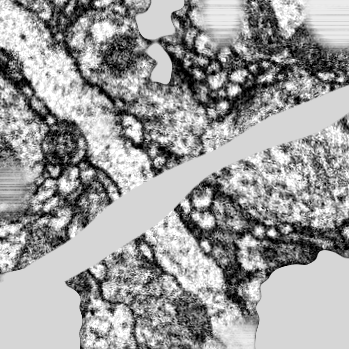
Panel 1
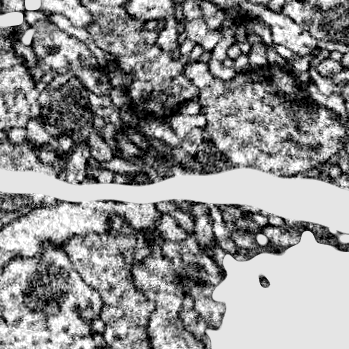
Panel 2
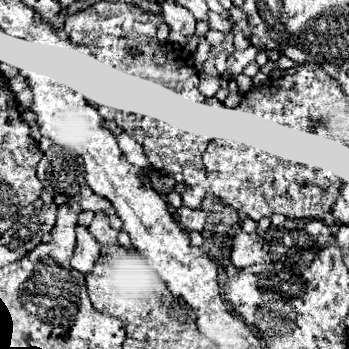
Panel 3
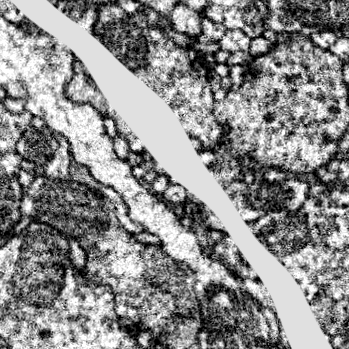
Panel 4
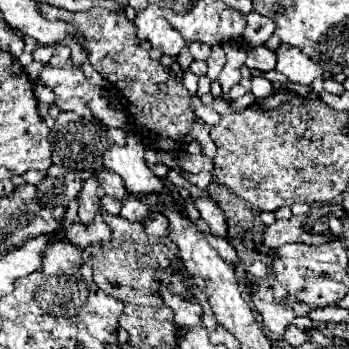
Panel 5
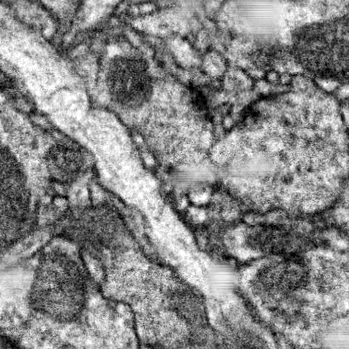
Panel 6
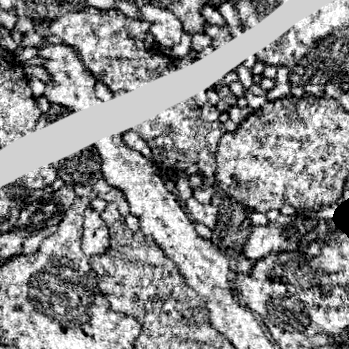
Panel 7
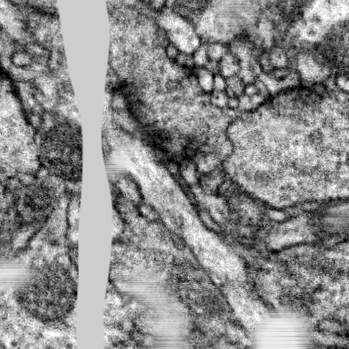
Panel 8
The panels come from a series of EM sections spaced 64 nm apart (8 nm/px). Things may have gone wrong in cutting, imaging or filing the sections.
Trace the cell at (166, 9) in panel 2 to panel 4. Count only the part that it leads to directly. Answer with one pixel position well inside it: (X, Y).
(185, 21)

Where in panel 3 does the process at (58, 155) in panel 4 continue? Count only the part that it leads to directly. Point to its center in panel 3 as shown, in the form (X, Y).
(39, 309)

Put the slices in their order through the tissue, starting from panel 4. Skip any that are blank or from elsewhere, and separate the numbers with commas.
4, 6, 1, 3, 7, 8, 5, 2

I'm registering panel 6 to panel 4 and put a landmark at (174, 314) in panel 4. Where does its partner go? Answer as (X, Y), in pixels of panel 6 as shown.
(187, 339)

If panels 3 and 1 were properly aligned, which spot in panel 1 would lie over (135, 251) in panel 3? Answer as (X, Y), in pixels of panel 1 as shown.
(149, 251)

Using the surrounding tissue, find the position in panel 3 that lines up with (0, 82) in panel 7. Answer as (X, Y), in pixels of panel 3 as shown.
(0, 116)

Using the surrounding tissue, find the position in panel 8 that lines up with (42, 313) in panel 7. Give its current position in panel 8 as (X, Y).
(27, 309)

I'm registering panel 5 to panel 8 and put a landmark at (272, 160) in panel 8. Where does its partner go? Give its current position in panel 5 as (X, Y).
(257, 162)

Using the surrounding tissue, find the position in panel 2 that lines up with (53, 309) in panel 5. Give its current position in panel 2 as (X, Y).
(34, 304)

